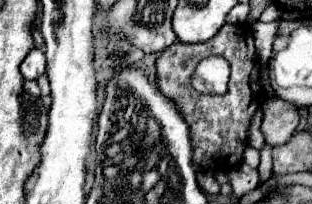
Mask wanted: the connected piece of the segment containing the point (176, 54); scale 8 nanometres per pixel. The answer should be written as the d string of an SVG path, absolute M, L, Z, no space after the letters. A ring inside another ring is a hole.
M224 24L222 32L218 32L212 40L208 42L200 42L200 44L184 44L184 42L174 42L170 48L166 48L166 52L160 54L160 58L156 60L156 84L158 90L170 98L172 102L176 102L176 108L180 112L180 116L184 118L184 122L190 128L190 142L192 142L192 162L196 166L202 168L220 168L222 164L226 164L226 168L232 168L236 164L242 162L242 152L248 146L248 124L250 124L250 116L256 112L256 108L260 106L260 102L256 100L256 90L260 90L258 86L258 58L256 58L256 48L254 48L254 34L252 34L252 26L250 24ZM209 56L222 56L230 62L232 66L232 76L230 76L230 88L224 96L204 96L200 92L196 92L190 84L190 76L196 68L196 64L202 58Z

